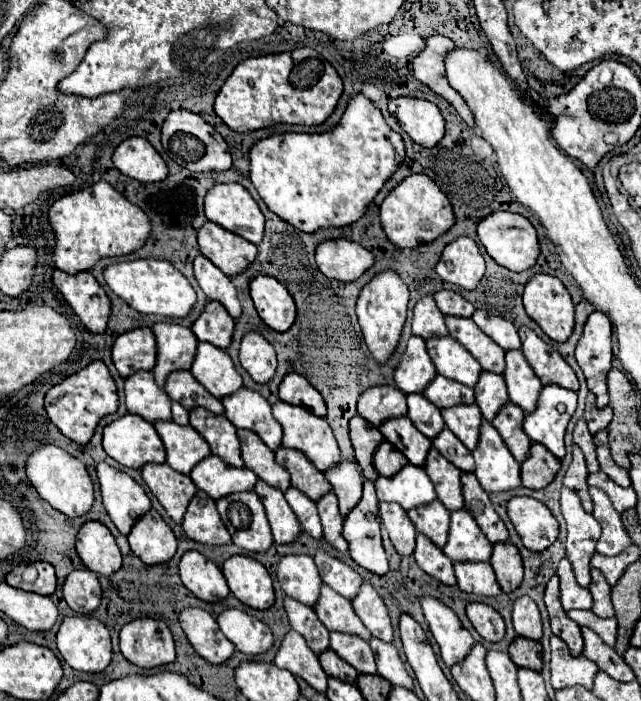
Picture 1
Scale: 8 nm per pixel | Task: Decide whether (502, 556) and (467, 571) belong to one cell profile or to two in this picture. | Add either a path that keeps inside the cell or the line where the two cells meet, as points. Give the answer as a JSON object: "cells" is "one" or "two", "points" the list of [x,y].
{"cells":"two","points":[[489,562],[492,565],[494,572],[496,573],[498,584],[500,585],[502,592]]}

